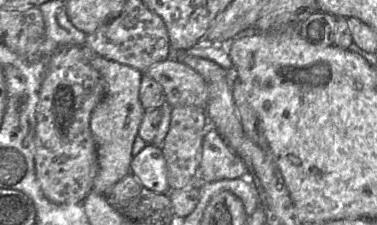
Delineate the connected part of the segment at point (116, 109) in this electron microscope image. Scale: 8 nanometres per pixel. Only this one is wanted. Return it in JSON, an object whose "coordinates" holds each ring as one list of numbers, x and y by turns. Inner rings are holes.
{"coordinates":[[83,47,82,52,106,83,106,94,90,118,90,129,96,142,98,158,98,171,92,190,105,196,110,188,131,173,132,147,146,112,139,99,143,73,131,66,107,60,88,47]]}

